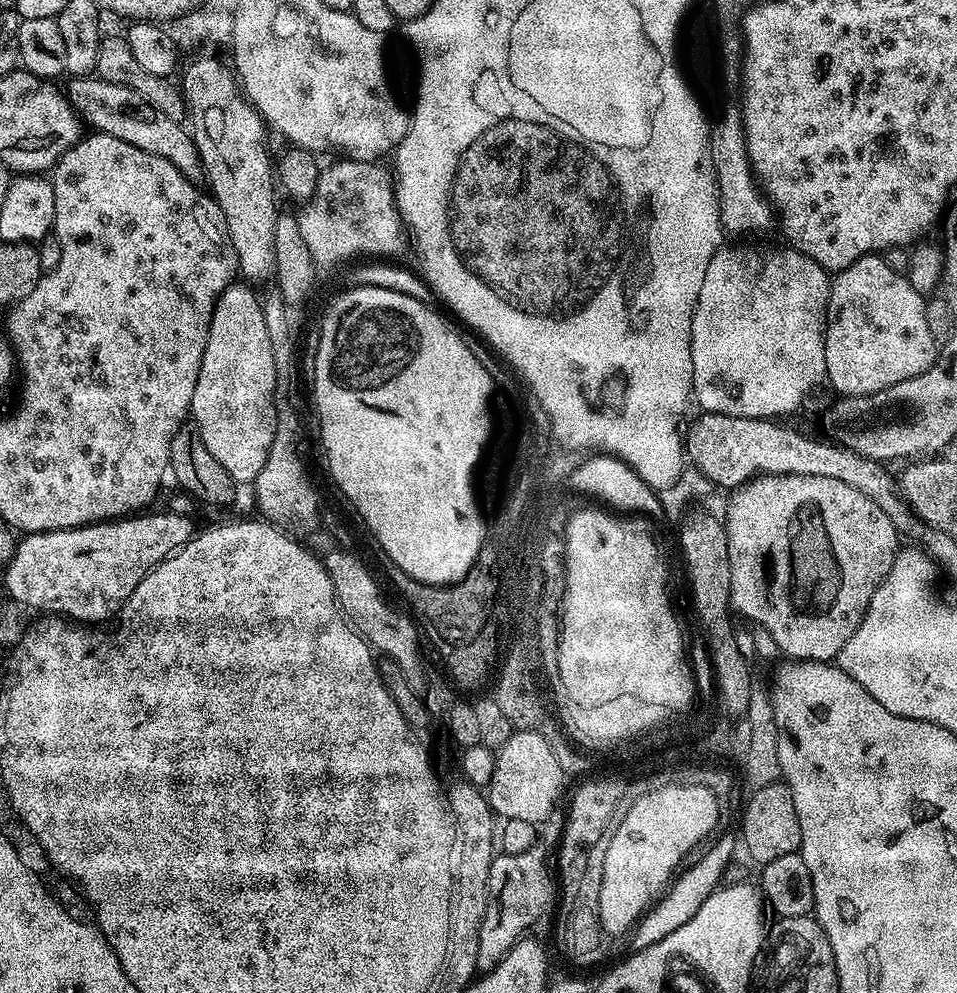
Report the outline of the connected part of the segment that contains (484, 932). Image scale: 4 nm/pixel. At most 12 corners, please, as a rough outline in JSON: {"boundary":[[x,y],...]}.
{"boundary":[[543,847],[496,854],[477,973],[489,972],[554,900]]}

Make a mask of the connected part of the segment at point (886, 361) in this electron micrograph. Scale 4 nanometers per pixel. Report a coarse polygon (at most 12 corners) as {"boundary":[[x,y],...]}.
{"boundary":[[869,254],[835,273],[827,383],[872,396],[926,374],[926,300]]}

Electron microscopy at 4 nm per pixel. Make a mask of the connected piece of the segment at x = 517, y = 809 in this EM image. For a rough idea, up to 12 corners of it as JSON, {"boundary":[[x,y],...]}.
{"boundary":[[516,730],[496,752],[488,805],[540,826],[564,768],[540,730]]}

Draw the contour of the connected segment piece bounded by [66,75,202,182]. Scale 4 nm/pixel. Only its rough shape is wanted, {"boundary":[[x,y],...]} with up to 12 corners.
{"boundary":[[95,75],[67,82],[89,129],[166,158],[201,179],[181,121]]}

